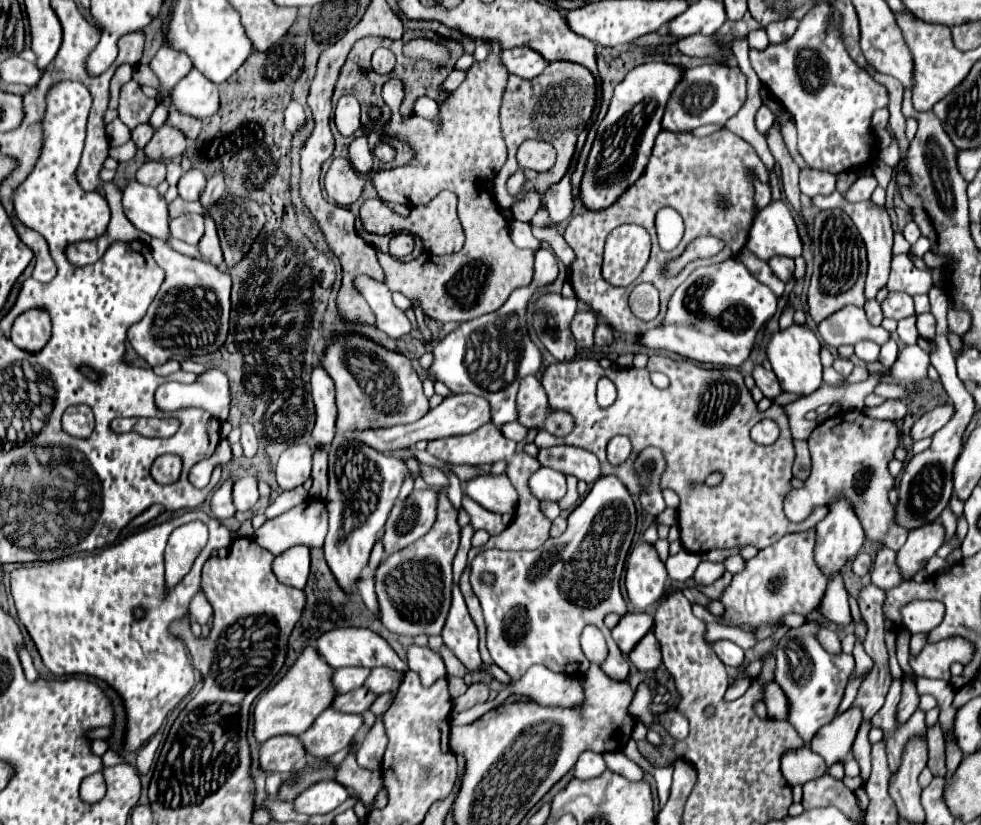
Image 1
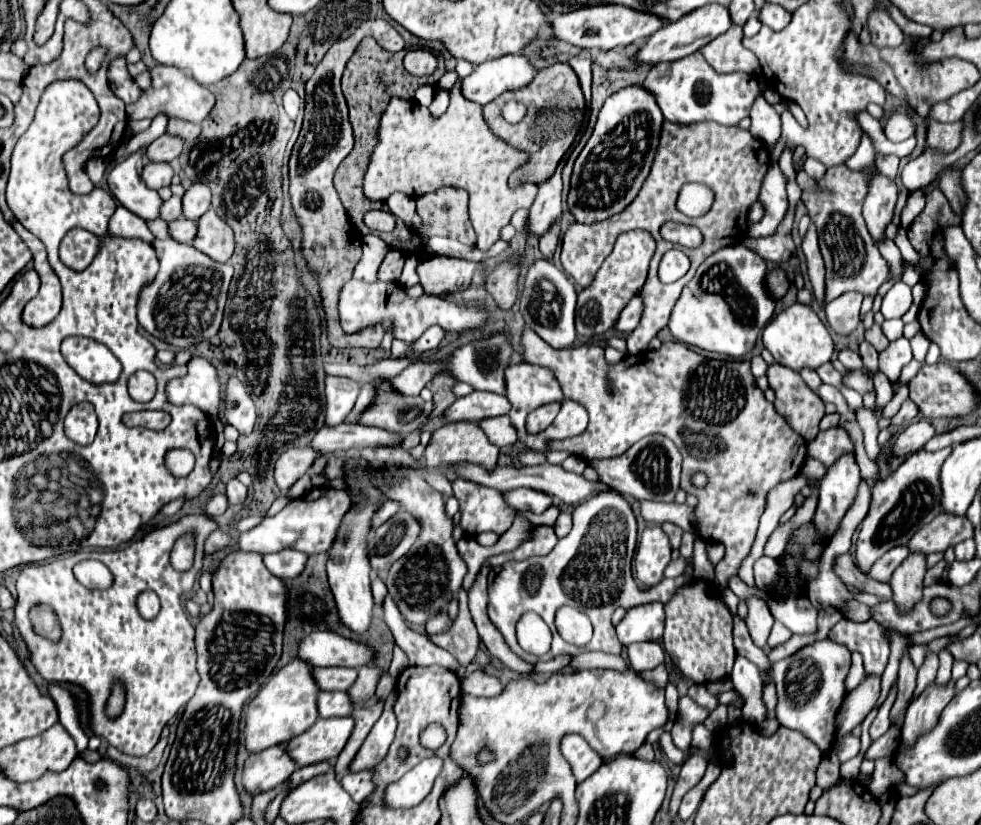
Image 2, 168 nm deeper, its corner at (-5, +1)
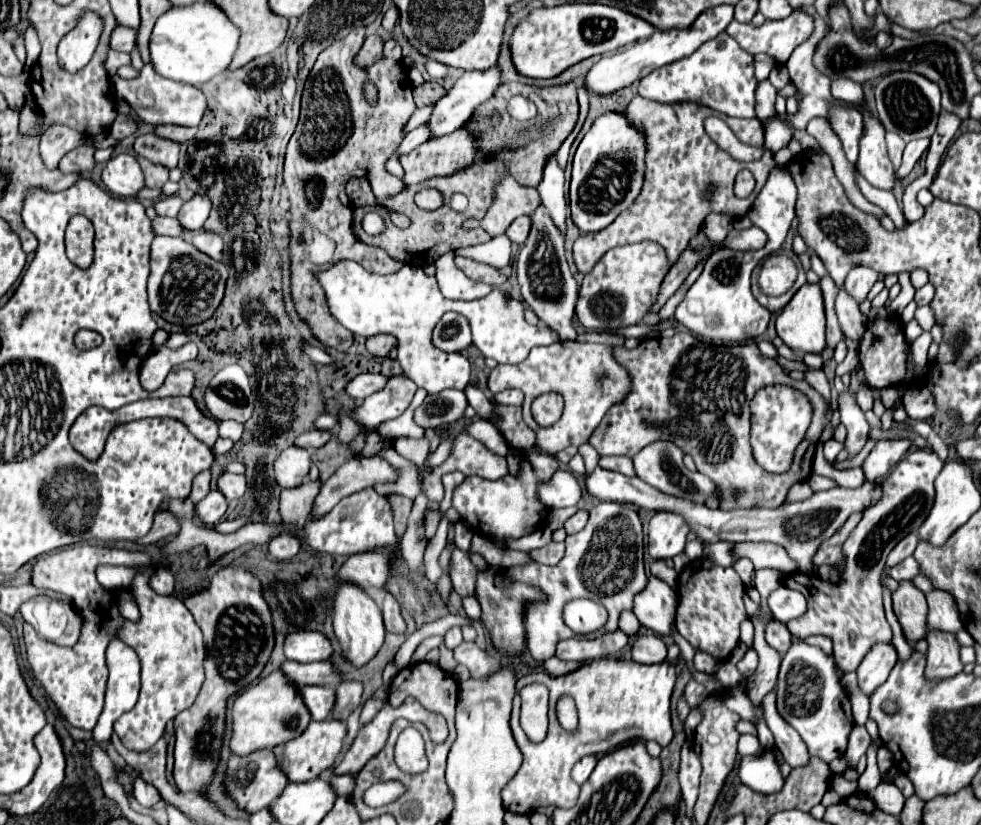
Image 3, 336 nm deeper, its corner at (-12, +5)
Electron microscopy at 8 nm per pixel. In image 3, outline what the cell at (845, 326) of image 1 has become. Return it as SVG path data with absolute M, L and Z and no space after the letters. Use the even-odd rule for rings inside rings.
M856 266L856 270L852 270L846 278L846 292L858 302L862 304L870 292L870 288L874 286L874 282L878 280L878 274L874 270L868 270L866 266Z

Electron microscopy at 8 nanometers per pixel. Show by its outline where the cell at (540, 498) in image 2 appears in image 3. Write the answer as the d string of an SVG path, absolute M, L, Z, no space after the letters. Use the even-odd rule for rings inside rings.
M558 470L548 482L540 482L538 486L538 502L546 506L548 510L574 506L582 496L582 488L578 480L572 476L572 472Z

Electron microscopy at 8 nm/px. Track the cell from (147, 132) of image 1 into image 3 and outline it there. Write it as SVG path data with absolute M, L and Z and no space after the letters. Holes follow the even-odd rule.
M132 154L112 156L102 170L102 182L112 194L122 198L136 198L136 194L146 188L140 164Z

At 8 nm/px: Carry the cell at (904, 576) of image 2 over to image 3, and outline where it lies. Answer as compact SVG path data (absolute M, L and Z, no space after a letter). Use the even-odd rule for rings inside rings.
M900 582L898 590L892 594L894 600L894 612L902 624L902 630L906 634L906 640L910 644L918 642L926 634L926 596L912 584L912 582Z

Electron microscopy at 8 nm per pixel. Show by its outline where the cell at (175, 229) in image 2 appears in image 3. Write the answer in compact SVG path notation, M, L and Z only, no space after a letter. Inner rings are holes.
M162 216L152 220L152 228L156 230L156 234L166 234L166 236L184 236L186 232L178 218L162 218Z

